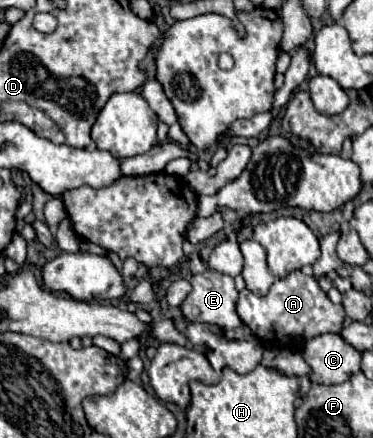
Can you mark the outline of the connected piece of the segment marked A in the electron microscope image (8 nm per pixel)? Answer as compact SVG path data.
M293 271L287 277L277 279L271 285L269 293L263 297L257 297L249 289L243 289L237 299L237 313L263 347L295 347L297 343L313 339L317 335L341 331L345 319L343 305L331 303L327 293L319 287L317 279L303 275L301 271Z

